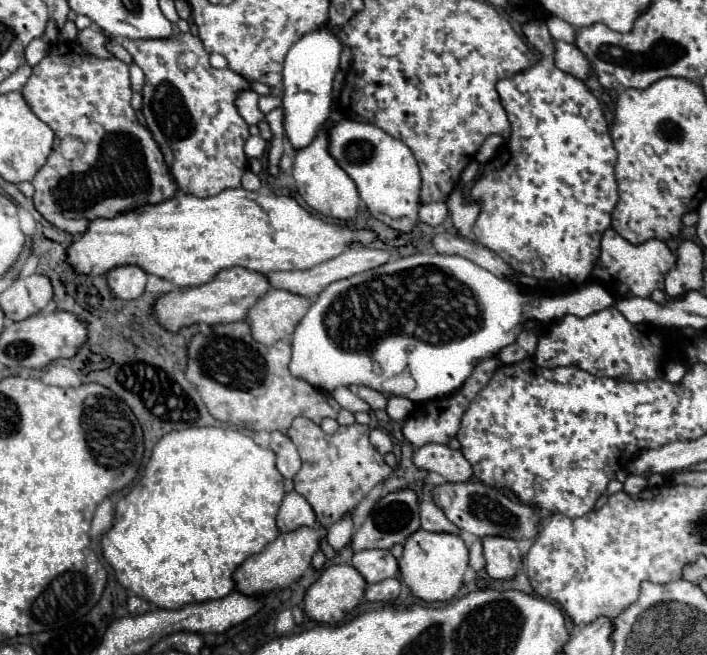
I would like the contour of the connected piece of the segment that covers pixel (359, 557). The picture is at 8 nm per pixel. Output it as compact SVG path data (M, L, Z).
M362 550L352 556L352 566L362 574L366 584L382 582L398 574L398 562L388 550Z

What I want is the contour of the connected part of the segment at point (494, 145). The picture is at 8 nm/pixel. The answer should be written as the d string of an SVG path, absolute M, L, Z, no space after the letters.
M488 136L486 140L484 140L484 144L480 146L480 150L476 152L476 160L480 162L480 164L486 164L488 160L492 160L494 156L496 156L496 152L500 150L500 146L504 144L504 138L500 138L500 136Z

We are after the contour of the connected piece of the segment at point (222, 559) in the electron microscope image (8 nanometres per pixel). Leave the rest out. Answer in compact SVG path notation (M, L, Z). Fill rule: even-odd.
M200 426L164 434L152 450L140 484L118 500L114 526L102 536L104 560L116 570L118 582L164 610L228 596L234 590L232 572L278 536L276 512L288 478L280 476L274 460L272 450L258 446L236 428Z

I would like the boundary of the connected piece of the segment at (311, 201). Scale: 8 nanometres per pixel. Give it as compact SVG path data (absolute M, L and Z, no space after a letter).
M320 132L308 148L302 148L302 150L296 152L292 174L294 174L298 192L304 198L304 202L310 208L314 208L316 212L320 212L322 216L330 216L330 218L336 218L336 220L342 220L342 222L352 222L352 220L358 218L360 198L358 198L356 184L348 178L348 174L328 154L326 132Z

